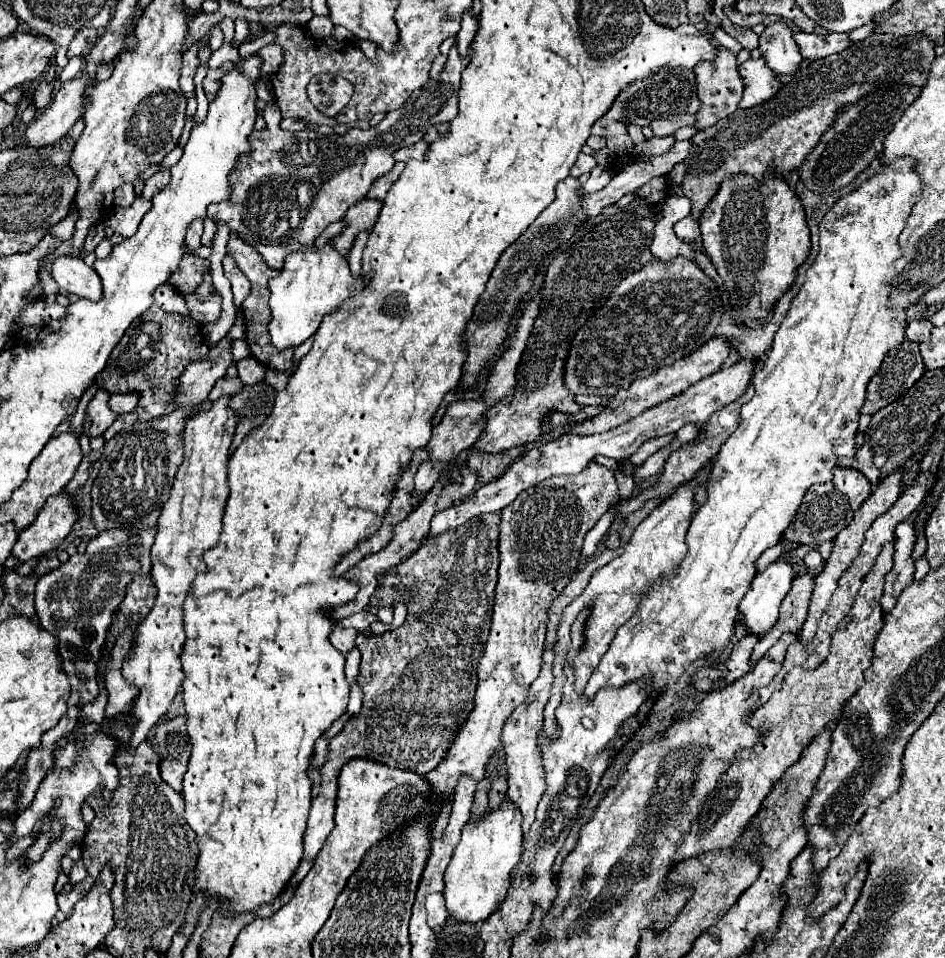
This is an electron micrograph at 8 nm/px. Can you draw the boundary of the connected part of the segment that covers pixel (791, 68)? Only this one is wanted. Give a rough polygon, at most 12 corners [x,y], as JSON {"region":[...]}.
{"region":[[768,25],[758,49],[766,67],[778,75],[802,63],[792,29]]}

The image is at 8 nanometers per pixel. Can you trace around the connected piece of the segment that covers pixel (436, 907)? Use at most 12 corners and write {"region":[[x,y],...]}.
{"region":[[442,895],[426,899],[428,927],[440,927],[448,917]]}

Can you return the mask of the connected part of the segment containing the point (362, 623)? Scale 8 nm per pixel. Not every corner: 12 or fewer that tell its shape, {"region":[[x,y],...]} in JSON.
{"region":[[368,609],[342,619],[342,627],[354,627],[358,631],[368,629],[380,621]]}

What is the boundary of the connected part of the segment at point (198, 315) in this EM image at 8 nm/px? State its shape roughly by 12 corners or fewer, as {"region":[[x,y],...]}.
{"region":[[222,297],[198,301],[186,299],[192,319],[202,325],[214,323],[222,313]]}

